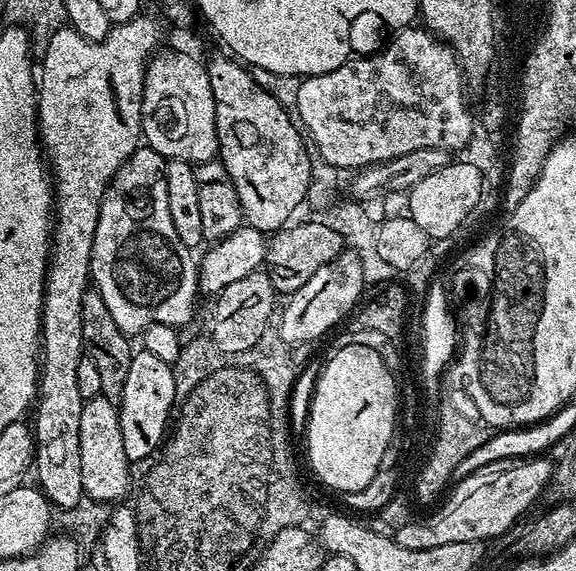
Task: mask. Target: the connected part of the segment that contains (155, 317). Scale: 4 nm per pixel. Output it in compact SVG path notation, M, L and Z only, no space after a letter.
M139 147L133 157L129 157L120 167L120 171L110 181L110 187L106 190L106 197L100 207L100 219L96 223L96 239L92 243L92 259L90 260L90 275L93 288L108 306L108 313L116 322L116 327L124 331L126 336L134 339L146 332L148 327L156 323L164 323L175 327L183 327L194 317L194 299L200 295L198 287L198 261L195 254L183 243L180 235L176 235L176 223L172 223L172 211L168 211L168 183L166 182L167 158L161 157L155 149Z

